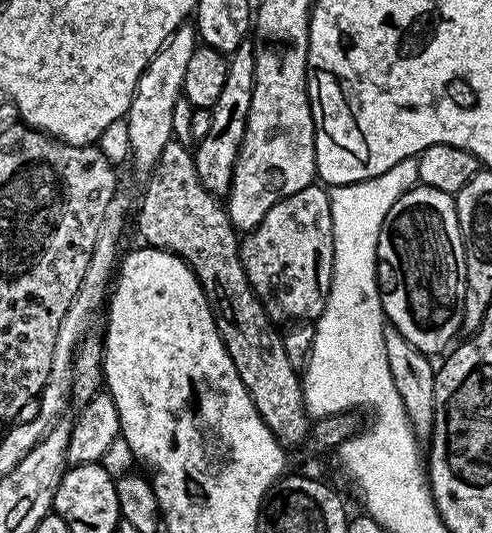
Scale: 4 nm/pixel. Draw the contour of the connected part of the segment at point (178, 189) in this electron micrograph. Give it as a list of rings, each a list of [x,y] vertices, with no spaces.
[[[174,140],[165,144],[165,148],[161,148],[157,164],[151,169],[150,174],[146,175],[147,187],[144,188],[143,199],[139,202],[139,215],[135,218],[135,226],[146,245],[176,254],[193,271],[211,306],[217,332],[229,352],[229,360],[233,360],[233,368],[237,368],[237,376],[241,376],[241,384],[245,384],[261,420],[284,447],[298,447],[306,441],[309,429],[309,415],[306,406],[303,405],[300,371],[289,360],[289,356],[285,356],[282,333],[268,316],[262,300],[256,296],[254,288],[249,284],[249,276],[245,276],[245,268],[239,255],[240,235],[229,220],[220,199],[209,193],[201,184],[197,176],[194,153],[187,149],[184,143]]]

